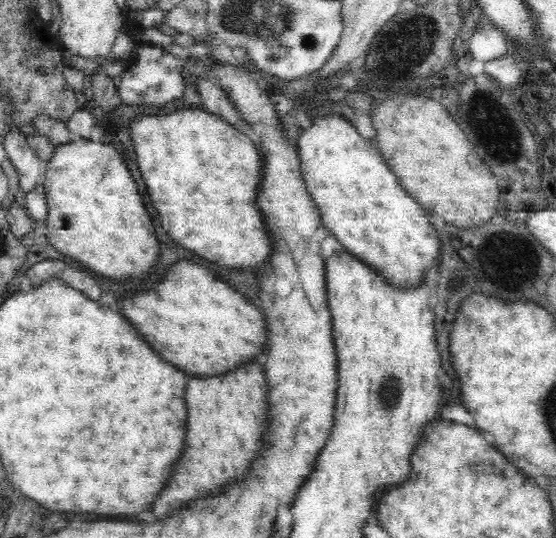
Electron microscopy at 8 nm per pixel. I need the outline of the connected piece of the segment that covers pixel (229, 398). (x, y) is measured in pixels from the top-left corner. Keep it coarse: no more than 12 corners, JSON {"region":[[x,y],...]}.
{"region":[[257,362],[189,380],[155,518],[243,478],[267,426]]}

